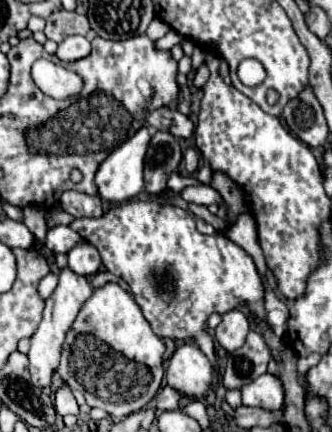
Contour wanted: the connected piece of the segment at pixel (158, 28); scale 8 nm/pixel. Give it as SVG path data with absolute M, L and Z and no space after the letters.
M158 17L150 23L150 27L148 27L148 31L146 31L146 35L152 39L152 41L156 41L156 39L160 39L160 37L164 37L166 33L170 31L170 27L164 23L164 21L160 21Z

